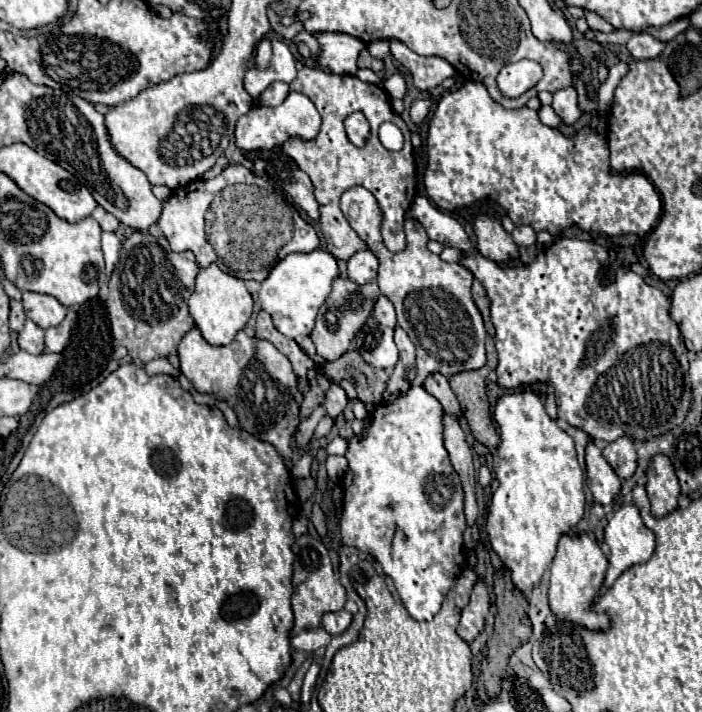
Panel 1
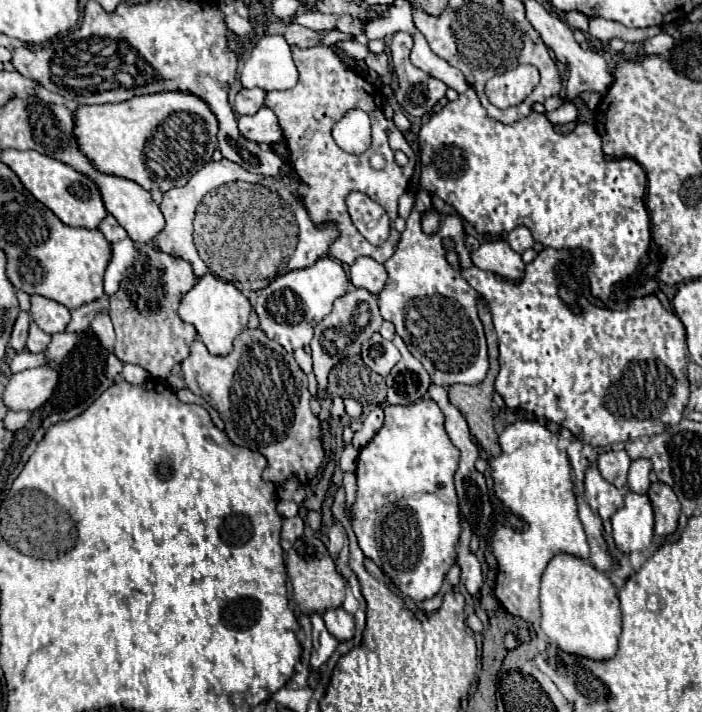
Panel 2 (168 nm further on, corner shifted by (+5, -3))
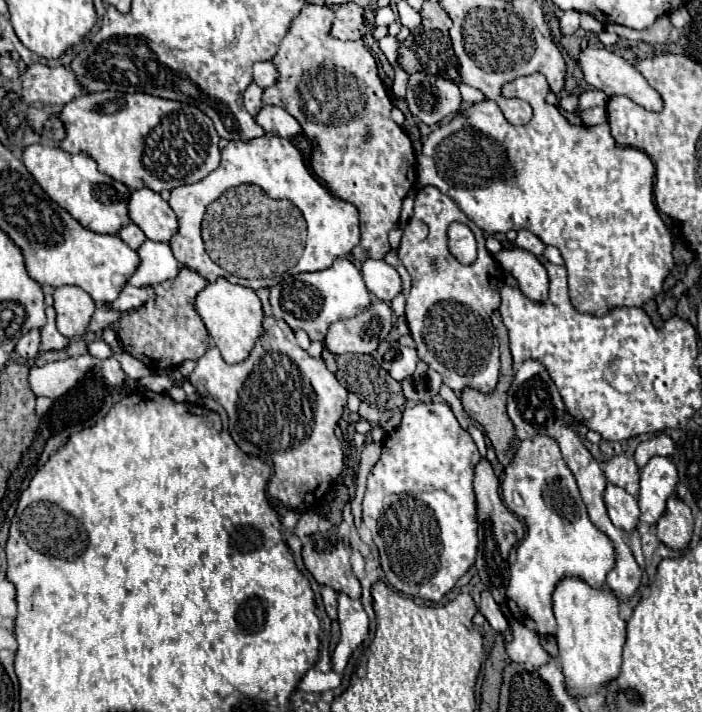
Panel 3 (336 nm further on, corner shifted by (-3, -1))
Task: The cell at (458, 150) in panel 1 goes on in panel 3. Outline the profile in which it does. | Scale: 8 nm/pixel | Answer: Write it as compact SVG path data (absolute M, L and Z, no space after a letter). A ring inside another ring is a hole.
M534 73L522 77L507 84L503 94L529 102L530 93L533 116L529 124L511 126L491 100L473 104L427 136L417 156L417 186L439 188L487 234L505 234L525 228L539 236L543 244L559 248L569 274L571 302L579 312L603 316L615 306L641 306L649 302L661 294L663 282L675 266L671 254L675 240L679 242L679 236L673 236L653 202L655 170L651 158L641 150L619 148L611 136L609 124L593 128L569 124L557 106L547 104L545 97L550 89L545 76ZM519 80L538 90L533 92L530 87L519 86Z

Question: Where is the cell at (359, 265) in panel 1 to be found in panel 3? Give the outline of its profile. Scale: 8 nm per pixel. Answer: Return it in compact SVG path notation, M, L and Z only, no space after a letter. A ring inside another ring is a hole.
M365 260L361 272L369 292L383 302L391 302L403 290L399 272L385 260Z

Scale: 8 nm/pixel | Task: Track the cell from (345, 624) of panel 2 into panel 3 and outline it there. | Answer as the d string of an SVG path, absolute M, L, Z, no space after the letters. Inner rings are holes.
M339 594L339 626L341 640L333 652L333 670L343 678L351 652L369 634L369 618L361 606L361 600L353 600L347 594Z

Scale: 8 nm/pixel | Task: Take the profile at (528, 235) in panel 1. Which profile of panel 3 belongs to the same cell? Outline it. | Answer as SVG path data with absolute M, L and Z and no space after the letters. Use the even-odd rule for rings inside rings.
M519 230L519 236L517 236L515 244L517 244L517 248L523 248L523 250L531 252L533 256L541 256L543 250L545 250L545 244L529 230Z

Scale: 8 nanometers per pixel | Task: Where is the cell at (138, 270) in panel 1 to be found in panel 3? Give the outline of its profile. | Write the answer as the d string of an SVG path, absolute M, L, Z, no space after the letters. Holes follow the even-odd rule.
M183 266L173 280L153 286L155 300L137 310L129 310L115 326L117 338L125 352L141 360L149 370L165 370L183 364L183 360L199 360L207 346L209 334L195 310L195 296L207 286L207 280L195 270Z

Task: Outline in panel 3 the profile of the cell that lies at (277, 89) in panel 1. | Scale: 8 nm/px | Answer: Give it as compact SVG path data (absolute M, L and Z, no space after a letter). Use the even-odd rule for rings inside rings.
M249 84L249 88L245 90L245 110L247 110L251 116L257 116L257 112L259 112L261 106L263 106L261 94L263 94L263 88L259 88L257 84Z

